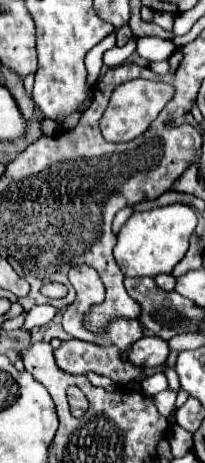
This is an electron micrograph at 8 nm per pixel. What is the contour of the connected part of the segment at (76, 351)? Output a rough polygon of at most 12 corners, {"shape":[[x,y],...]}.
{"shape":[[63,341],[55,361],[67,373],[95,371],[117,385],[143,381],[144,368],[119,349]]}

